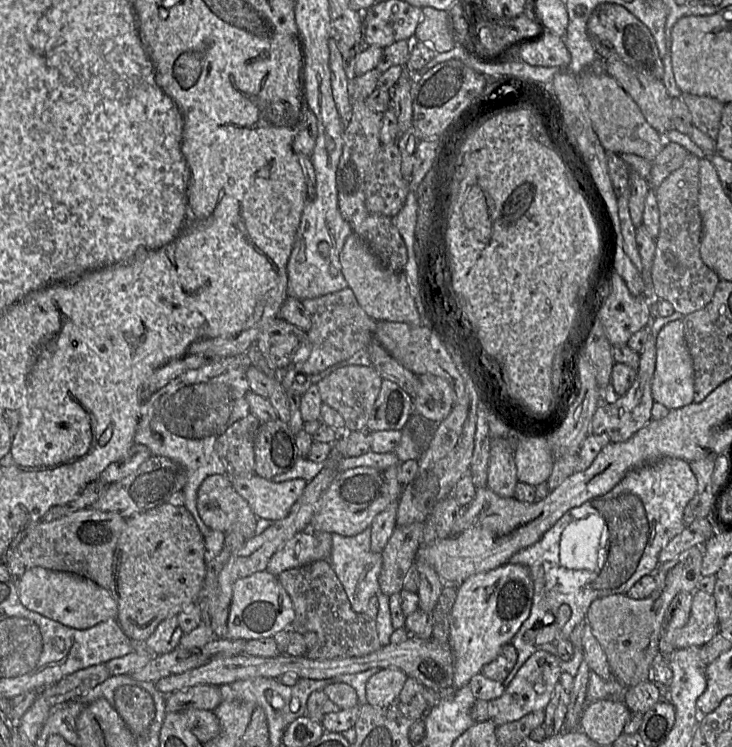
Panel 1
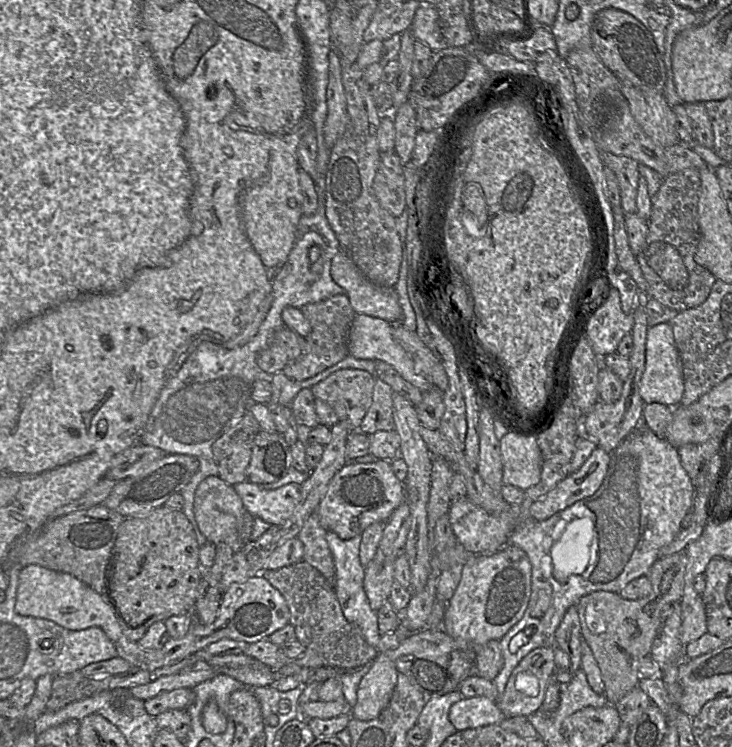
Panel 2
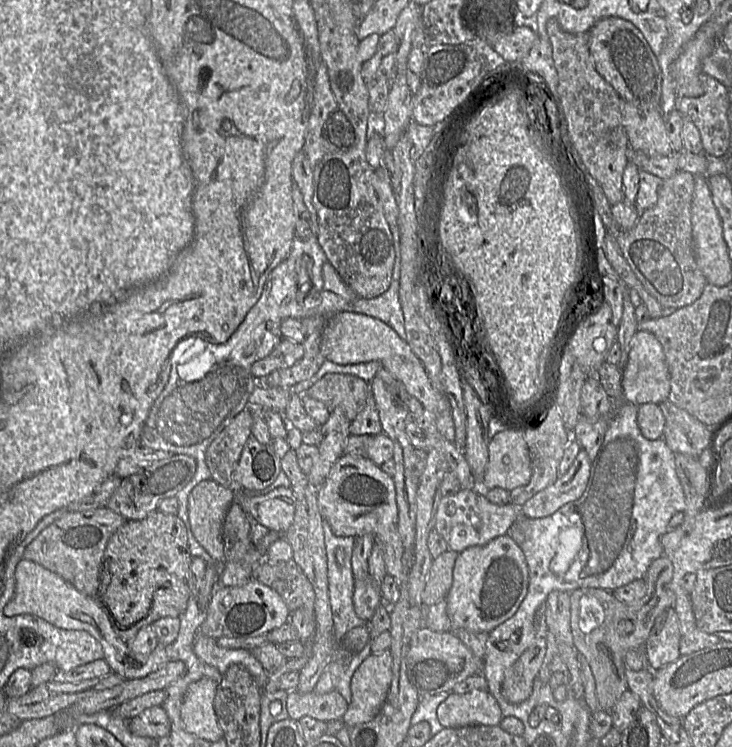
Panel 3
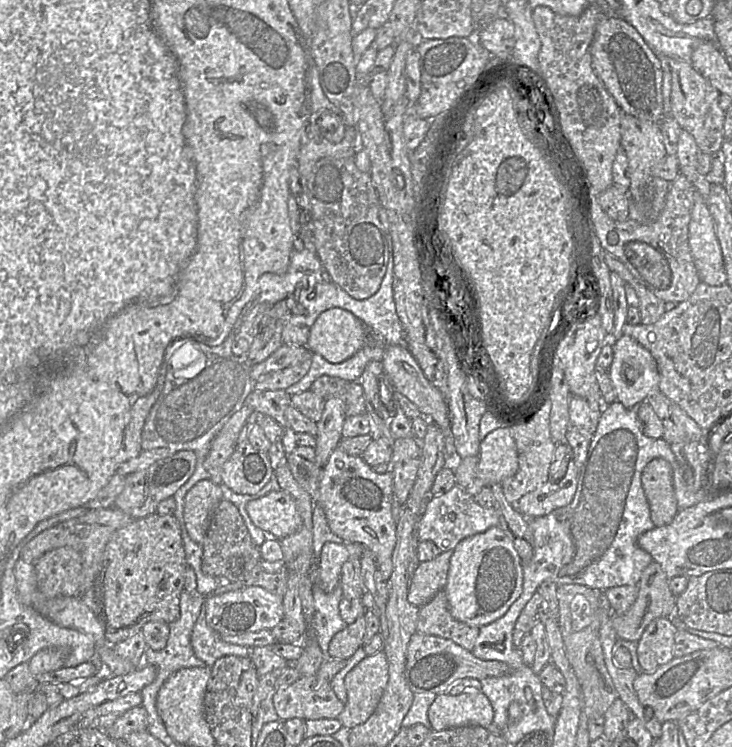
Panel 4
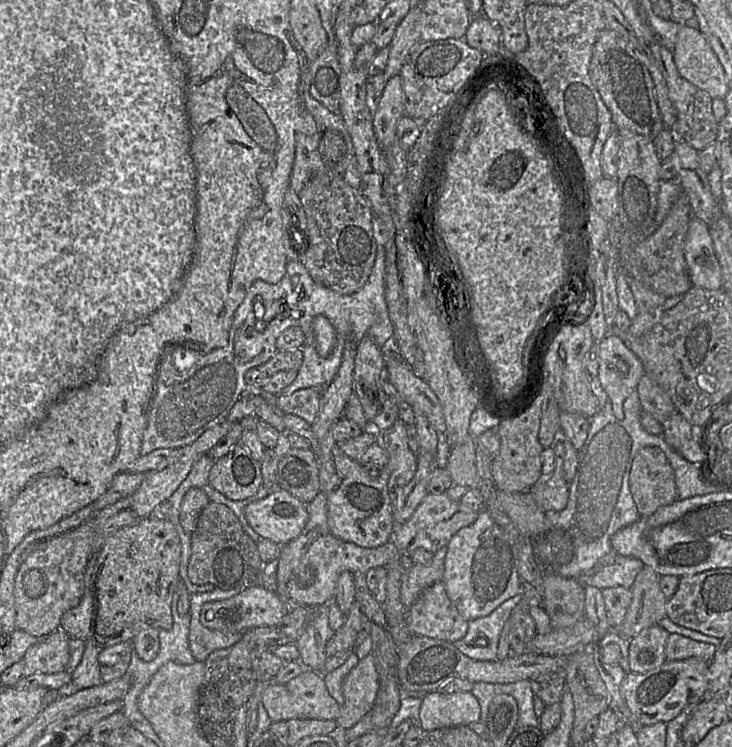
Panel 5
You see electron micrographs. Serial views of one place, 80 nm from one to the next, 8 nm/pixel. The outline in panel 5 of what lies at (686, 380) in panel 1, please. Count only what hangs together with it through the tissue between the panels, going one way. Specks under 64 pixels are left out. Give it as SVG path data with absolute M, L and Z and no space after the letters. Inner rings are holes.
M608 334L597 343L599 370L597 379L608 395L613 413L624 419L623 404L636 390L645 374L641 360L615 334Z

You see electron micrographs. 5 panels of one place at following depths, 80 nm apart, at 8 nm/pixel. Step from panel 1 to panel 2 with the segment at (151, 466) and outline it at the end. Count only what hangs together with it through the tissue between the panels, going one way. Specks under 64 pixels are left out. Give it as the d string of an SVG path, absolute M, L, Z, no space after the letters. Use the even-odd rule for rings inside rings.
M166 454L140 470L136 475L117 481L103 506L126 517L143 516L165 504L174 494L181 493L199 468L196 458L184 454Z

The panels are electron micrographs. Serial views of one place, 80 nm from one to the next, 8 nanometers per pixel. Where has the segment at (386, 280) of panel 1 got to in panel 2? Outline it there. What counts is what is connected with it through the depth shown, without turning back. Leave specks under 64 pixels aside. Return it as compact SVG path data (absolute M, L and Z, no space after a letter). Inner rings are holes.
M342 250L331 262L330 274L342 287L356 314L363 314L401 324L403 310L394 287L382 287L369 281L352 259Z

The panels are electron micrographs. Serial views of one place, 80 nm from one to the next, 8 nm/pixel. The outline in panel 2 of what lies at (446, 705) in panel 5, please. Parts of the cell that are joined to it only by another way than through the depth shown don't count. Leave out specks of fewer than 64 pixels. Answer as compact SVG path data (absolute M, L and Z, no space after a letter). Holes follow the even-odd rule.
M483 696L464 697L449 711L449 720L458 731L500 724L505 718L497 702Z

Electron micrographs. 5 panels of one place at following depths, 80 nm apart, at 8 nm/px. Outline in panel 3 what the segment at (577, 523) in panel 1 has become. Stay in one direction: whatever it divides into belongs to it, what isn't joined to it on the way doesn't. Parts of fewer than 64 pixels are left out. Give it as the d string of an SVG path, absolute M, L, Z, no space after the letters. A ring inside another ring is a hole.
M572 526L563 530L559 535L556 553L550 562L550 570L557 576L564 575L582 546L582 530Z

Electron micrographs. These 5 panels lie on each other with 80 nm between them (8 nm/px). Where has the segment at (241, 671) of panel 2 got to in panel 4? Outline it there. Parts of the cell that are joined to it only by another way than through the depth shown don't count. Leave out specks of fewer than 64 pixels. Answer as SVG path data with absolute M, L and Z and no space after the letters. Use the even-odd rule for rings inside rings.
M204 603L191 634L191 646L200 660L211 667L224 656L250 657L251 649L224 642L220 635L207 625L205 614Z

